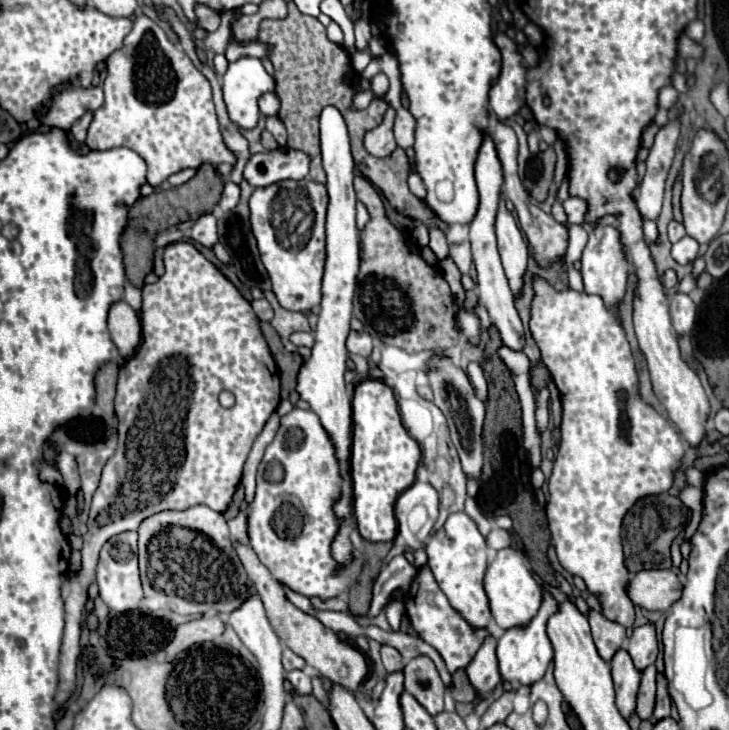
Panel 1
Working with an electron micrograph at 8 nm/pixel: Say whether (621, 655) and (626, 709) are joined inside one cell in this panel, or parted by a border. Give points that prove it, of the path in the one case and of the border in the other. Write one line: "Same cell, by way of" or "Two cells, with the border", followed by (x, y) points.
Same cell, by way of (621, 671), (626, 685)

